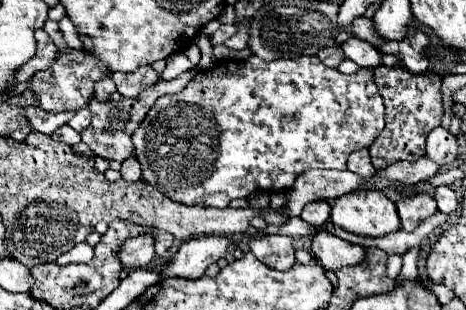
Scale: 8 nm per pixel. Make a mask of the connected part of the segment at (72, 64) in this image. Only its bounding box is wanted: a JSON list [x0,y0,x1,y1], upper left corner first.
[28,48,110,112]

